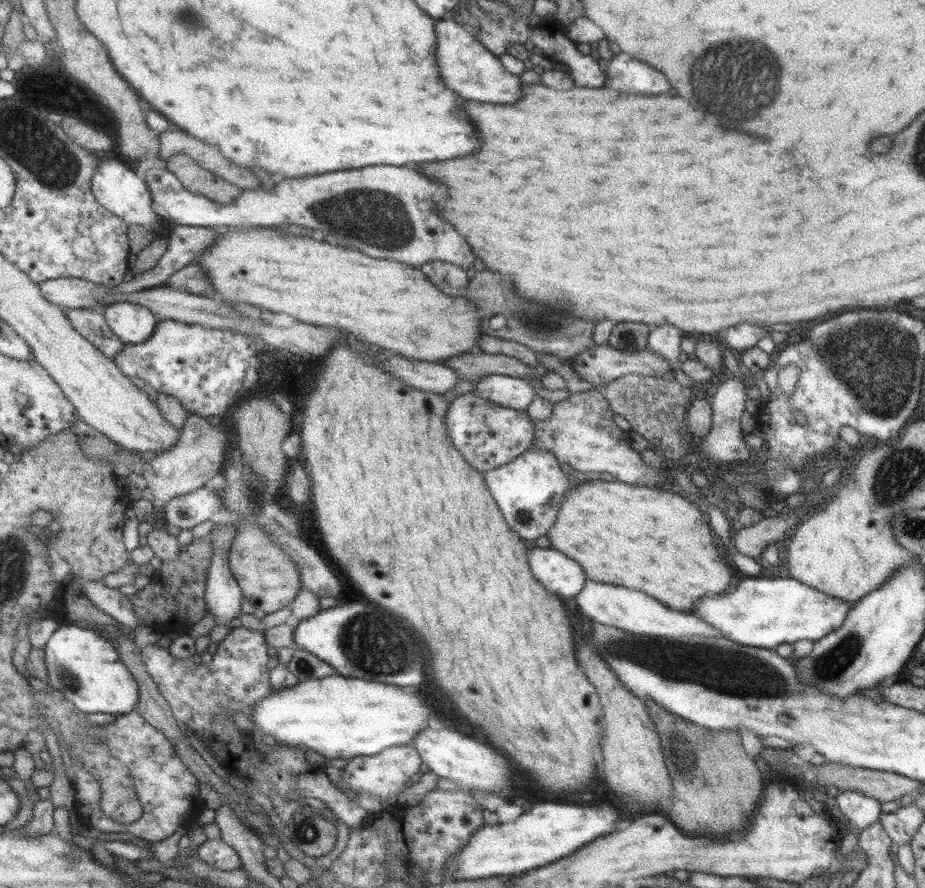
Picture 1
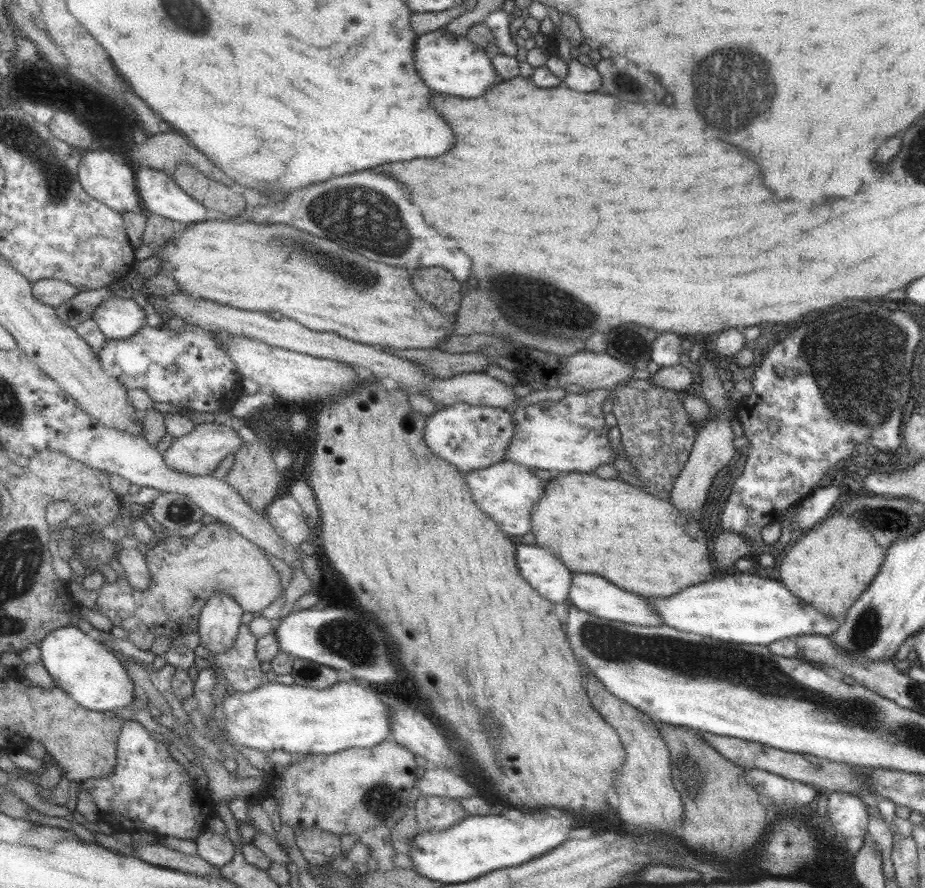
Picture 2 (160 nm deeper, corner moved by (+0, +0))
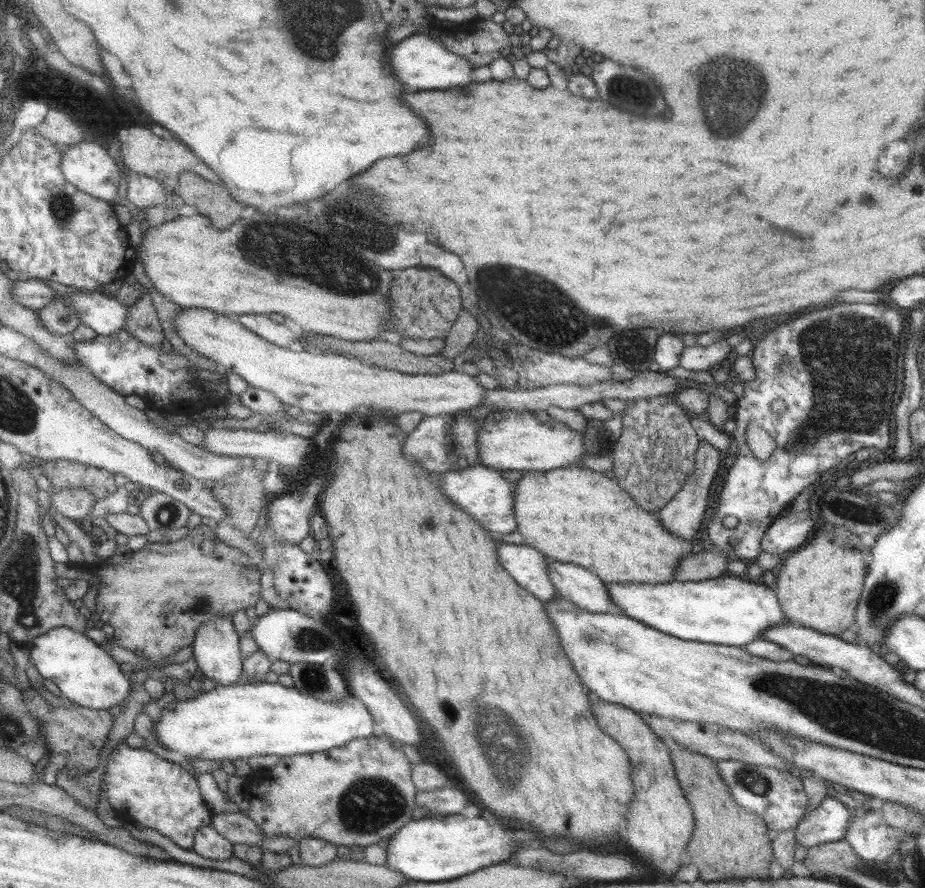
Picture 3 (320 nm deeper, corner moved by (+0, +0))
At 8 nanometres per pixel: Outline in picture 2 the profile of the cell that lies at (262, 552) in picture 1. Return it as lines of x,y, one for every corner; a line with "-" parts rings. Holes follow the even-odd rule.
211,521
207,525
202,525
199,531
189,537
175,533
162,541
157,541
153,547
147,549
144,559
150,578
145,590
135,590
129,586
125,578
117,576
115,582
105,582
100,586
95,603
98,612
106,616
112,626
123,628
127,634
126,639
142,651
149,651
152,641
160,636
174,639
195,631
201,607
218,590
234,598
242,611
259,614
260,610
271,604
285,587
285,579
270,565
263,551
255,543
243,538
230,526
221,522

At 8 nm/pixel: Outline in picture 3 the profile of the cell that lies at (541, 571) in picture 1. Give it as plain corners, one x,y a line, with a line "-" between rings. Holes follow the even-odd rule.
499,542
496,557
507,574
535,598
545,602
557,596
554,586
549,582
542,552
525,544

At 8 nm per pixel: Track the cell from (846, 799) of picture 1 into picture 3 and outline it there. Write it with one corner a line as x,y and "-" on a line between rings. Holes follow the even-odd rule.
831,795
826,796
815,810
800,818
793,834
796,846
809,848
822,842
843,839
851,817
843,804

